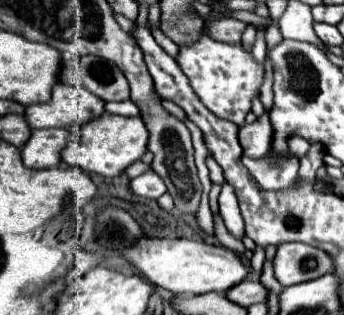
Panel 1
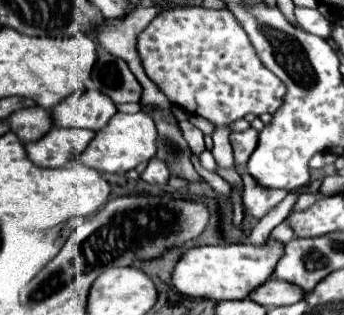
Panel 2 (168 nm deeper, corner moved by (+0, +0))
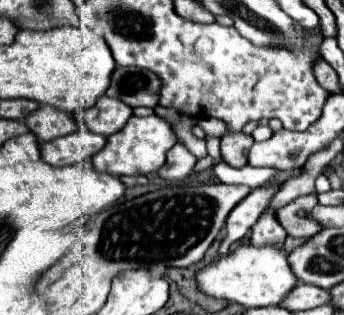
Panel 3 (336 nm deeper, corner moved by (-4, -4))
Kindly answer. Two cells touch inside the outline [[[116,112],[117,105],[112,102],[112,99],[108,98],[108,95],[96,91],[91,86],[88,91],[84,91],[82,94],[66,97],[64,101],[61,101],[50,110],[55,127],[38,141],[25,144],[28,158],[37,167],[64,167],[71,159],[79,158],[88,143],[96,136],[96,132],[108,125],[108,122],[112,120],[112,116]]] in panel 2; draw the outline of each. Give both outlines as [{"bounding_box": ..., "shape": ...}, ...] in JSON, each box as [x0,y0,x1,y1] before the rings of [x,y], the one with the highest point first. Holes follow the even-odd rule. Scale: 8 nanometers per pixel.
[{"bounding_box":[50,87,117,132],"shape":[[[91,87],[82,94],[66,97],[50,110],[55,127],[91,129],[98,132],[108,125],[117,105],[108,95]]]},{"bounding_box":[25,127,96,168],"shape":[[[54,127],[38,141],[25,144],[25,149],[28,158],[37,167],[59,168],[64,167],[73,158],[78,159],[94,136],[96,132],[91,129]]]}]

